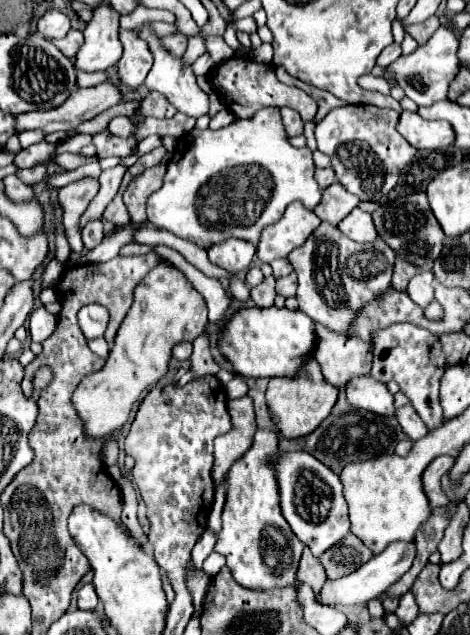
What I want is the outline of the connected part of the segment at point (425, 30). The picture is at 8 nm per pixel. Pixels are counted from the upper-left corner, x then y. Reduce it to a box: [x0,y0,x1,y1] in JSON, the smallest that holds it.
[404,17,440,45]

